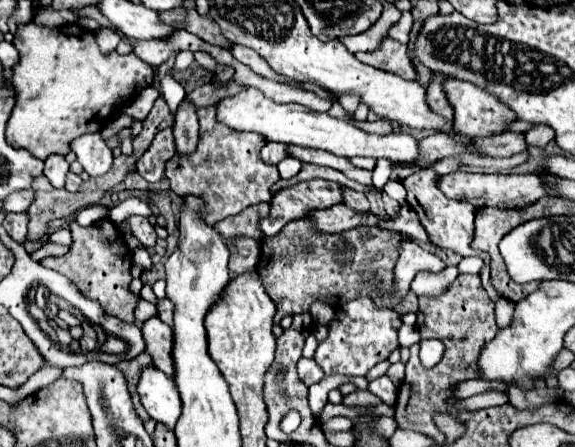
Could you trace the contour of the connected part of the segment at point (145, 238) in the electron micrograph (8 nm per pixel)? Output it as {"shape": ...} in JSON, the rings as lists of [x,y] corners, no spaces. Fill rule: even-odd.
{"shape":[[[130,215],[126,217],[122,223],[118,223],[118,229],[122,233],[132,233],[138,241],[142,241],[144,247],[154,247],[158,241],[158,235],[154,231],[154,227],[150,225],[150,221],[146,217],[138,217],[138,215]]]}

